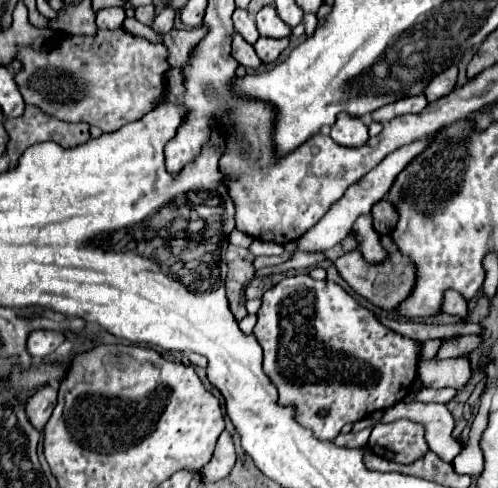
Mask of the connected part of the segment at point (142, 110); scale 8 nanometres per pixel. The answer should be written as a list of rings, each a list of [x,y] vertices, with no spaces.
[[[122,28],[98,30],[96,36],[62,36],[56,46],[50,46],[50,50],[20,50],[18,60],[24,68],[16,72],[16,84],[26,104],[34,104],[62,122],[88,122],[98,126],[102,132],[114,132],[154,110],[156,100],[164,92],[164,74],[170,68],[164,44],[152,44],[146,38],[128,34]]]

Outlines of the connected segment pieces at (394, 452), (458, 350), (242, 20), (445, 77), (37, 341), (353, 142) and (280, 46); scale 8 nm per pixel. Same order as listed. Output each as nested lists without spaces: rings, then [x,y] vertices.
[[[412,420],[376,424],[368,438],[368,446],[376,456],[400,464],[412,464],[428,452],[424,426]]]
[[[460,336],[456,340],[446,340],[438,354],[436,354],[436,360],[444,360],[444,358],[458,358],[458,356],[464,356],[472,350],[476,350],[478,346],[482,344],[482,336]]]
[[[234,10],[234,16],[232,16],[232,22],[234,22],[234,30],[248,42],[248,44],[254,44],[258,38],[260,38],[260,34],[258,34],[258,30],[256,30],[256,24],[254,24],[254,20],[248,16],[248,12],[246,10]]]
[[[452,66],[452,68],[444,70],[442,74],[434,76],[434,80],[426,86],[426,92],[424,92],[426,100],[428,102],[436,102],[438,98],[450,94],[454,90],[454,86],[456,86],[456,76],[458,76],[458,68],[456,66]]]
[[[34,330],[28,336],[28,352],[30,356],[46,358],[64,342],[64,334],[50,332],[50,330]]]
[[[338,116],[336,124],[332,126],[330,132],[332,140],[338,142],[340,146],[346,148],[360,148],[368,142],[368,128],[364,126],[364,122],[360,118],[352,118],[352,116]]]
[[[260,38],[260,40],[254,44],[254,50],[256,50],[258,58],[260,58],[264,64],[272,64],[272,62],[278,60],[278,56],[284,52],[286,46],[288,46],[288,38],[280,38],[280,40]]]

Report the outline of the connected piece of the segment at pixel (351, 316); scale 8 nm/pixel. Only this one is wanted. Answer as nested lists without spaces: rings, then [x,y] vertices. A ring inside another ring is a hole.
[[[310,274],[286,276],[264,292],[258,310],[254,336],[264,350],[264,372],[278,388],[278,404],[290,406],[294,418],[312,430],[318,440],[334,440],[344,424],[366,418],[376,410],[386,410],[400,402],[416,378],[420,344],[396,334],[392,328],[362,308],[340,284],[330,280],[314,280]],[[328,408],[328,416],[318,418],[318,410]]]

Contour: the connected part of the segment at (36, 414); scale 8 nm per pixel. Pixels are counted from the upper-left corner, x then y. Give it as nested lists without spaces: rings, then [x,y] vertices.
[[[42,386],[26,404],[26,414],[30,416],[30,422],[42,430],[48,418],[52,416],[56,404],[56,390],[52,386]]]

